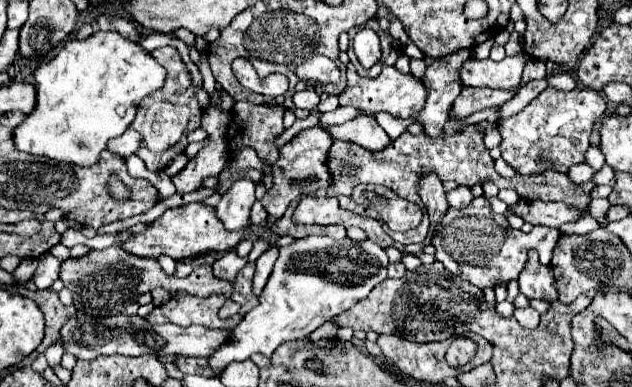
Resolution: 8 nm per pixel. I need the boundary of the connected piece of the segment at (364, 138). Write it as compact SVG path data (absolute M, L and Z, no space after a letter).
M357 116L341 126L327 128L327 132L331 132L331 136L337 140L359 144L361 148L367 148L371 152L379 152L387 148L387 144L391 144L391 138L373 116Z

